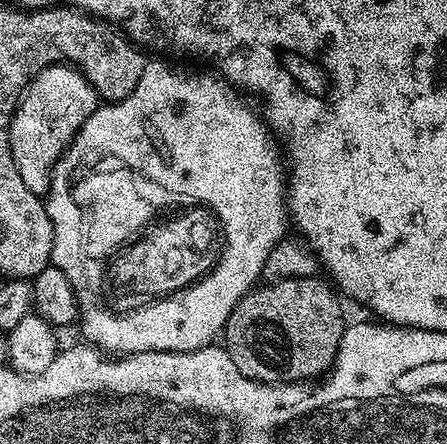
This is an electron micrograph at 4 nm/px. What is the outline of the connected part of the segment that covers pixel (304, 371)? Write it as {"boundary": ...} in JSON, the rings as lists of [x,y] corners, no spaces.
{"boundary":[[[320,276],[292,277],[262,284],[250,289],[231,311],[223,330],[223,345],[243,376],[268,385],[291,385],[312,382],[332,369],[347,321],[341,318],[342,298],[328,280],[321,280]]]}

